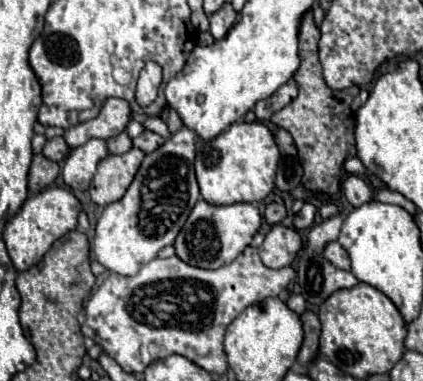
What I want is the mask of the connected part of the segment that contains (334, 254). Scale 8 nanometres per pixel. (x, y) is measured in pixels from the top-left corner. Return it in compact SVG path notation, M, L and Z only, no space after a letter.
M331 242L331 244L325 246L325 258L329 258L341 270L351 270L349 254L347 254L347 250L339 242Z

